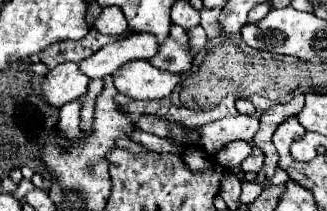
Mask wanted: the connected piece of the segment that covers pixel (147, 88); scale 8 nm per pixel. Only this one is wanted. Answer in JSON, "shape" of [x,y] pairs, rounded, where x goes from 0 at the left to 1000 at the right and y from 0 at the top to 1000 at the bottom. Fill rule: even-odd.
{"shape":[[[413,284],[352,360],[352,417],[407,474],[492,474],[529,436],[554,351],[474,322],[450,284]]]}

